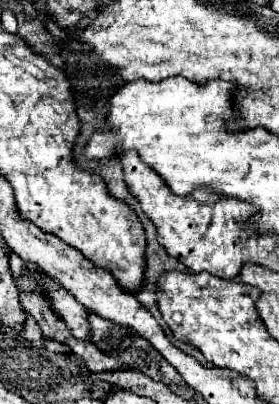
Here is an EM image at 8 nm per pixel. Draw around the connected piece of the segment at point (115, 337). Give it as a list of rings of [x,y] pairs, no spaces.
[[[89,314],[89,324],[91,324],[91,332],[87,340],[93,342],[101,352],[113,358],[119,358],[119,354],[129,348],[129,328],[127,326],[115,324],[97,314]]]

